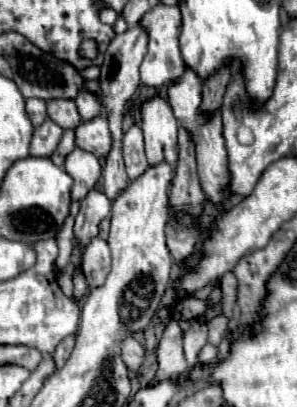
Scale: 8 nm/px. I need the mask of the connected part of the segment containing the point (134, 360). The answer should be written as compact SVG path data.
M127 335L127 337L119 343L119 349L121 349L121 357L123 357L125 365L127 365L129 369L137 371L139 365L143 363L143 355L145 355L141 343L139 343L133 335Z

